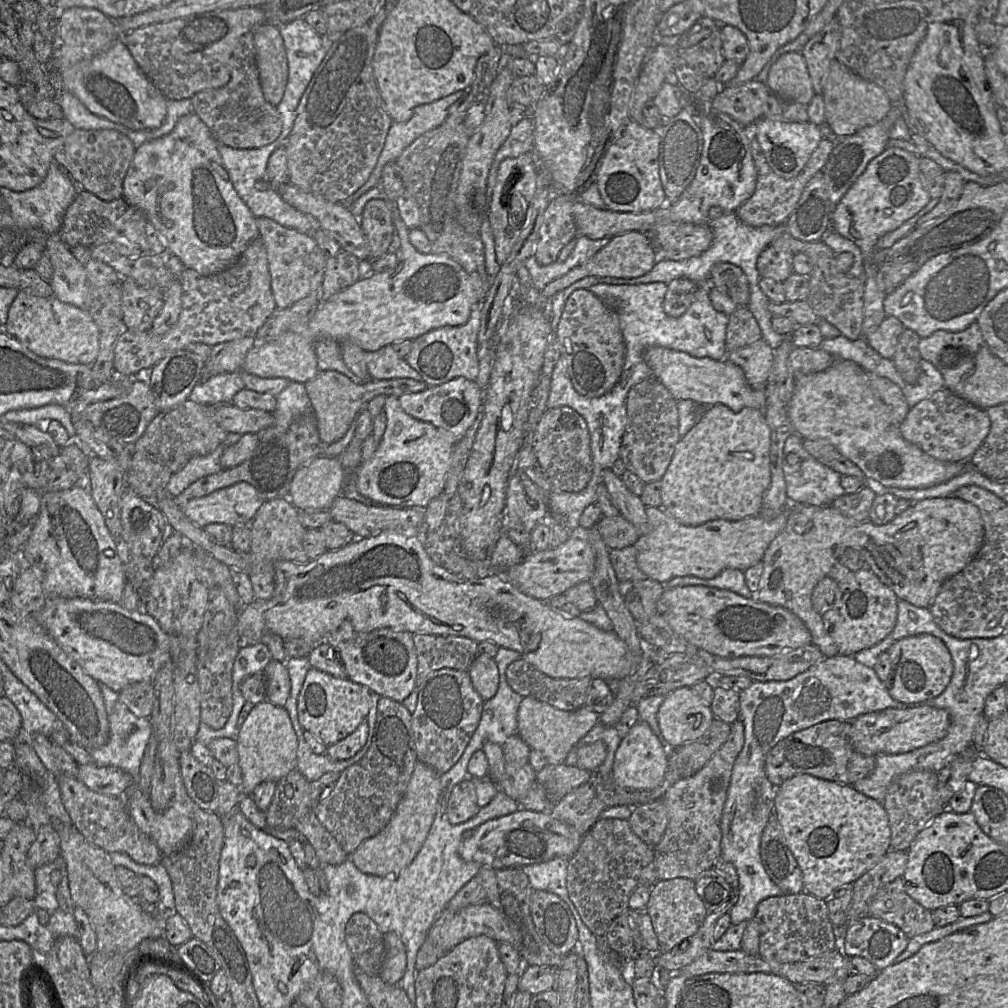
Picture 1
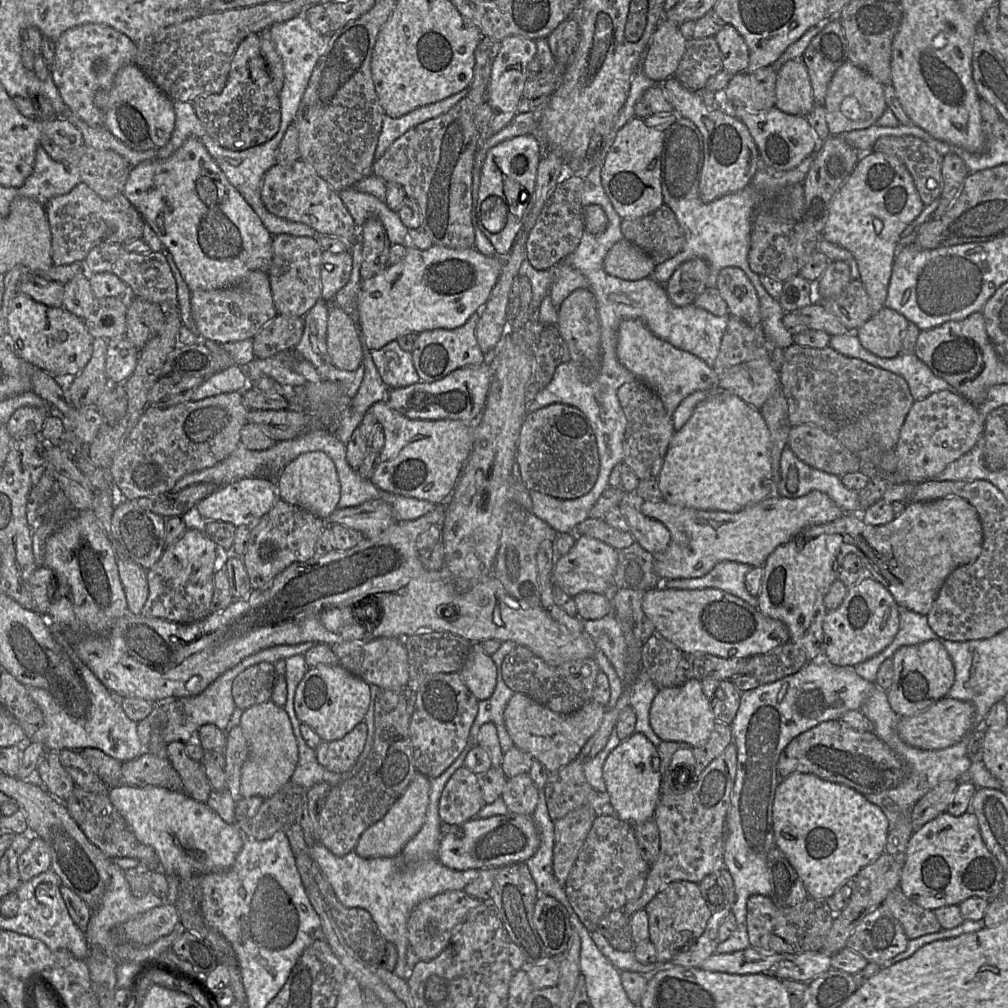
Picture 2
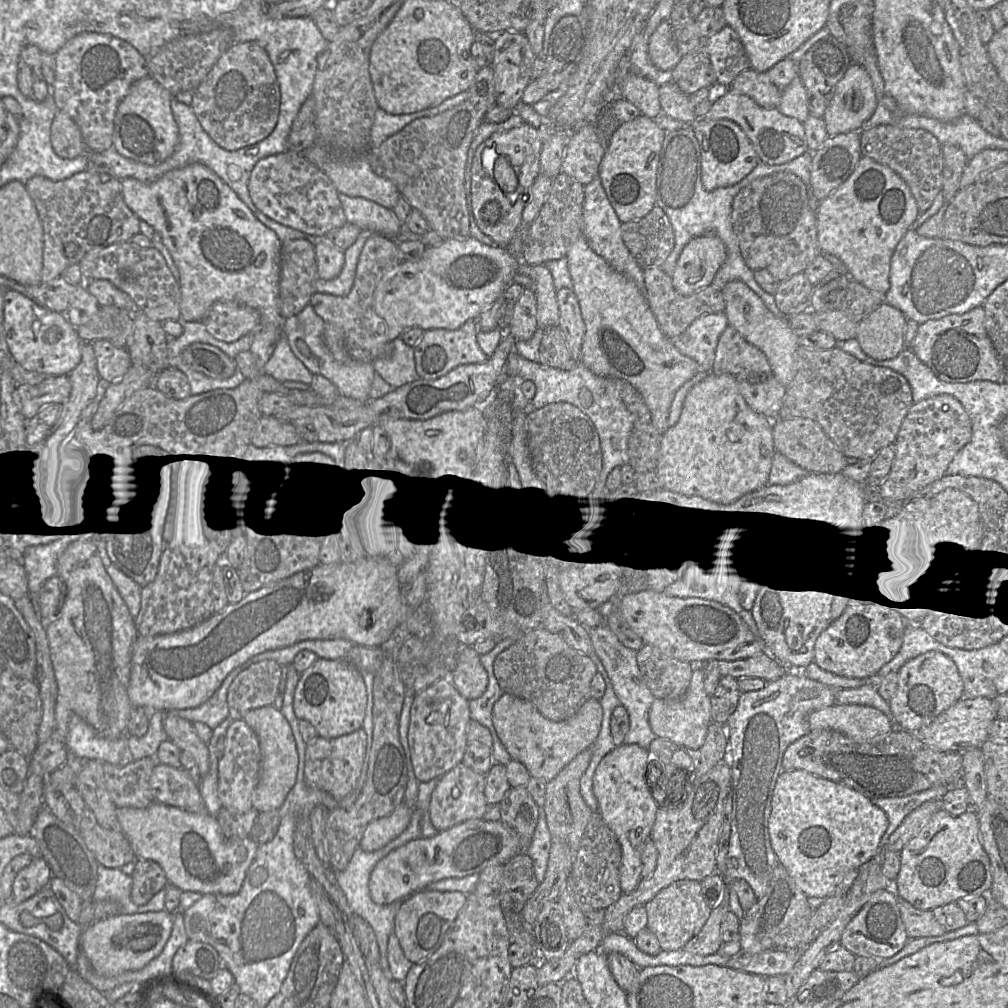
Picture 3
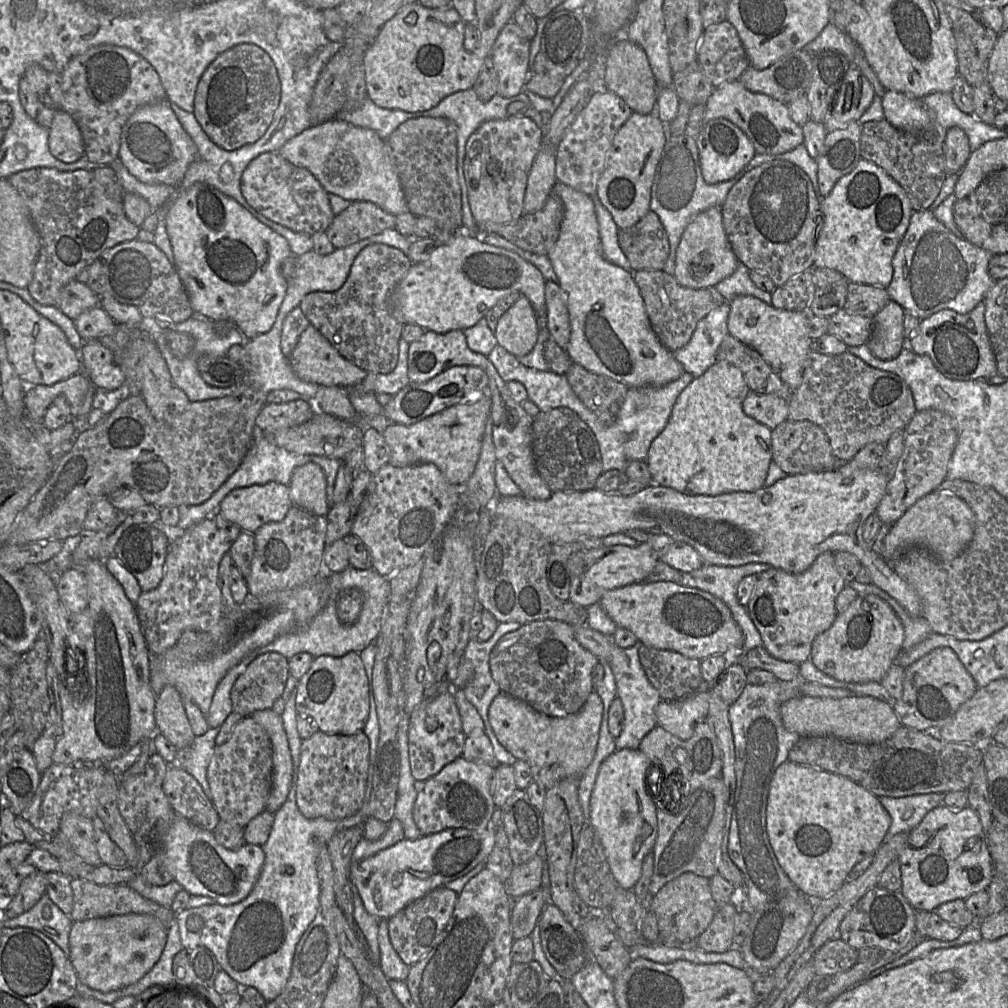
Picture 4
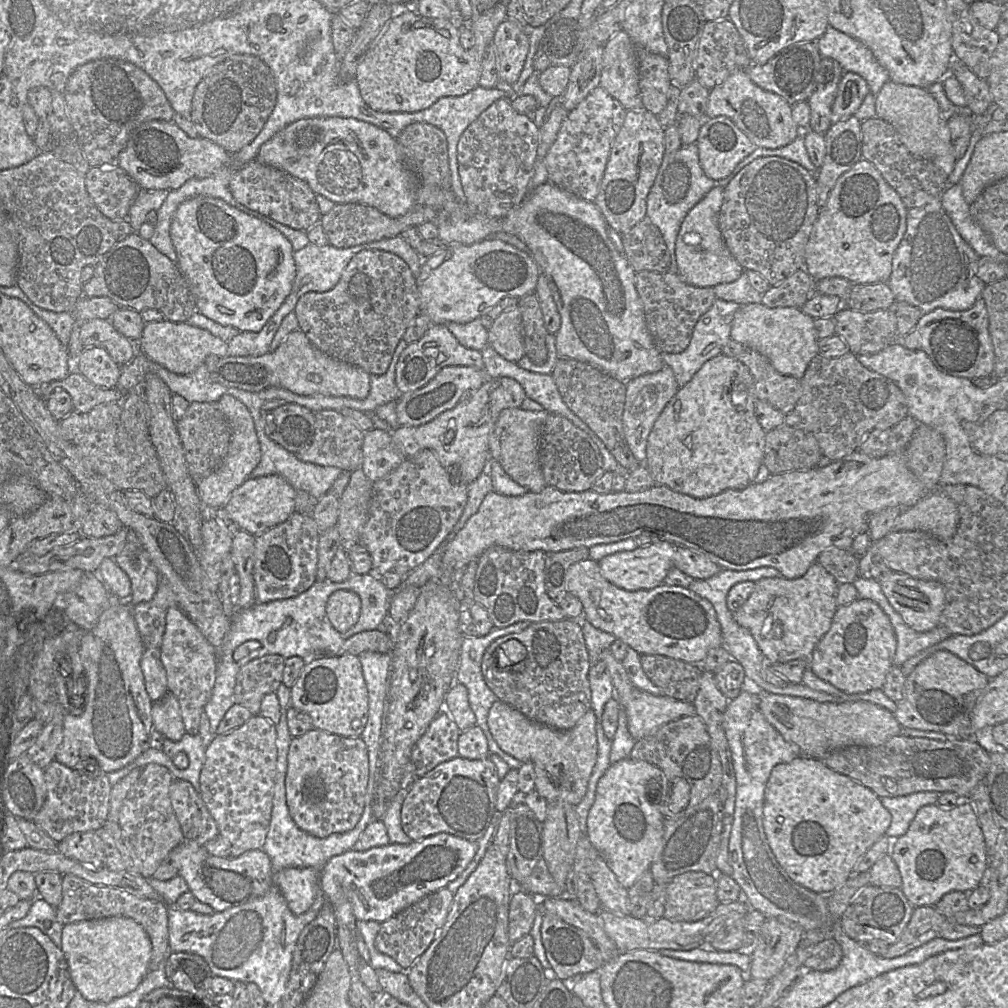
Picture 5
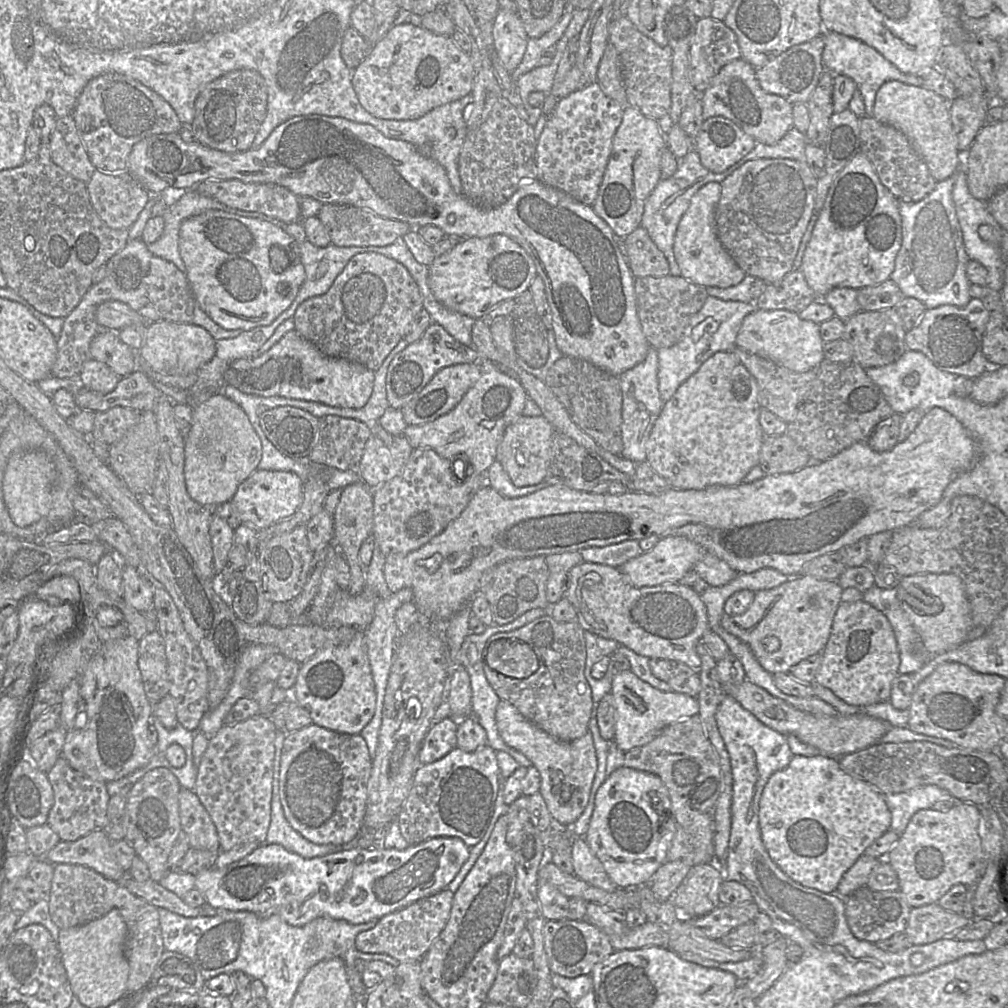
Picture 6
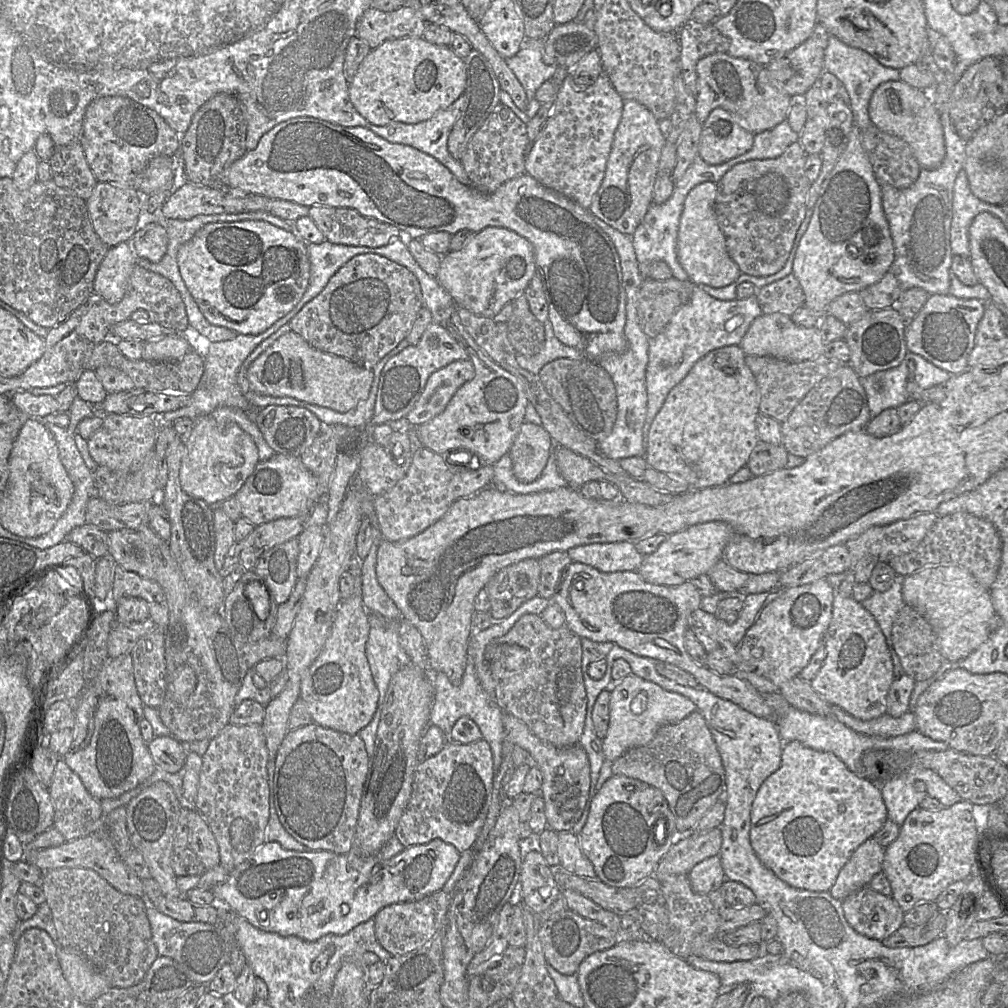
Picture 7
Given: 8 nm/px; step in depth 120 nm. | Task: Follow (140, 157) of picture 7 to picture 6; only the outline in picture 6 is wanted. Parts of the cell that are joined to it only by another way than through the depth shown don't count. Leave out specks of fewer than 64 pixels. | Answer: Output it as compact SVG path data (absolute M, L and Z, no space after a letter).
M118 73L91 79L82 90L72 116L90 161L96 170L105 173L127 171L133 146L144 138L179 133L182 127L173 108L159 94Z

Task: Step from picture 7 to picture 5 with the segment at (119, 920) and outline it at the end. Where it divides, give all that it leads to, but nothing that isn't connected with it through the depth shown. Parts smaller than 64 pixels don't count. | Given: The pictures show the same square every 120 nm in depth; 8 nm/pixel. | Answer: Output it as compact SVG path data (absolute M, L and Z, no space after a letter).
M65 874L62 875L62 900L55 911L57 920L63 925L111 916L125 916L133 919L144 928L151 941L152 952L148 971L158 967L169 949L168 906L163 901L138 897L113 887L97 886L77 876Z

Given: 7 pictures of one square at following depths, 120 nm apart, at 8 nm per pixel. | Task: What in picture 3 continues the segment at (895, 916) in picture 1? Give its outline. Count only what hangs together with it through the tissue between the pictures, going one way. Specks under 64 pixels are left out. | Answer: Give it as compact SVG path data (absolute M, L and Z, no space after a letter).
M898 897L898 907L909 939L942 936L945 928L937 921L932 910L920 910Z

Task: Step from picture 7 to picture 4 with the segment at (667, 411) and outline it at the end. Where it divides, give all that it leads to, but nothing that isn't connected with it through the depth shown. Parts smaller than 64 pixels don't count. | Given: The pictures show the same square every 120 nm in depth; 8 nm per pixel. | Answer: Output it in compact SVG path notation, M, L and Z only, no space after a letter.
M717 360L706 370L704 374L694 378L678 396L672 408L671 416L667 425L651 443L646 462L648 464L653 483L673 488L688 495L707 496L717 496L730 492L754 492L764 487L769 465L772 462L771 429L744 413L742 404L749 391L751 390L749 389L740 369L727 361Z

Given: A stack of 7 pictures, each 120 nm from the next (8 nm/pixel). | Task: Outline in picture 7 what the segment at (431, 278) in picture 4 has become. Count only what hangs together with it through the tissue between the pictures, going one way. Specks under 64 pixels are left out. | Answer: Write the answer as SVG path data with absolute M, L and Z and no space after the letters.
M487 227L473 234L461 249L441 256L435 278L457 307L493 318L505 304L525 291L535 273L533 247L526 238L507 228Z

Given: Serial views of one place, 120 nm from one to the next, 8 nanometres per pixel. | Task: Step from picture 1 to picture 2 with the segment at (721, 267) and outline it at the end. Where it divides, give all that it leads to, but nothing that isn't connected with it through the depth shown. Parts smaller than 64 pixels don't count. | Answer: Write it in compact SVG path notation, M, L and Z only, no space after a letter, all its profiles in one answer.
M737 267L723 268L719 272L716 288L727 303L730 316L745 321L753 328L761 328L757 291L743 270Z

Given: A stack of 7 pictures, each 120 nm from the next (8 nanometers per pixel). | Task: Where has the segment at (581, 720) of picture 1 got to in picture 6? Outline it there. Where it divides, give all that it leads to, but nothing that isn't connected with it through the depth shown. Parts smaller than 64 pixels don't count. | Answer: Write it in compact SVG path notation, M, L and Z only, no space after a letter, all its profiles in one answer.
M500 700L496 709L496 724L504 742L525 755L540 773L539 792L554 822L572 826L586 808L597 771L597 756L593 737L588 732L571 742L559 741L527 720L509 702Z

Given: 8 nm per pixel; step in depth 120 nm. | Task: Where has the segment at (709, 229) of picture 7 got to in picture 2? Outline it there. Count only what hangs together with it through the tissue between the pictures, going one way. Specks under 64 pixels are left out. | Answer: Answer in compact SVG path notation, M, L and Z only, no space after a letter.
M701 258L680 264L665 284L671 302L678 307L692 304L707 287L708 275L708 263Z

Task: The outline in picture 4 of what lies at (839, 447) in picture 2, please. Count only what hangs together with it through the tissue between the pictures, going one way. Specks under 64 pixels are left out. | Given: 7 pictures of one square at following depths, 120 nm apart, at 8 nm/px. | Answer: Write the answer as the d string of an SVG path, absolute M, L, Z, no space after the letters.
M785 420L771 430L772 461L787 475L832 470L836 457L824 430L807 420Z

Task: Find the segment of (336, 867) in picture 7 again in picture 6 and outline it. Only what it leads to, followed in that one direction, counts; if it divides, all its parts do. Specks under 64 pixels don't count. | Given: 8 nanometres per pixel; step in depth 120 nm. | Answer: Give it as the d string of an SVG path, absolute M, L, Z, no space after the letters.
M435 837L416 845L410 845L405 850L386 849L381 846L375 846L372 848L355 847L350 850L336 851L325 856L310 859L306 859L298 854L292 853L279 844L261 844L253 852L235 863L223 868L210 868L196 875L195 889L197 889L204 896L207 904L211 905L217 910L249 911L263 917L277 914L292 926L303 926L319 917L330 917L335 920L344 920L351 924L362 924L368 923L373 919L380 919L385 915L393 913L418 901L419 899L427 898L439 893L444 889L447 889L448 884L455 878L462 865L468 859L469 854L470 848L461 839L456 837Z

